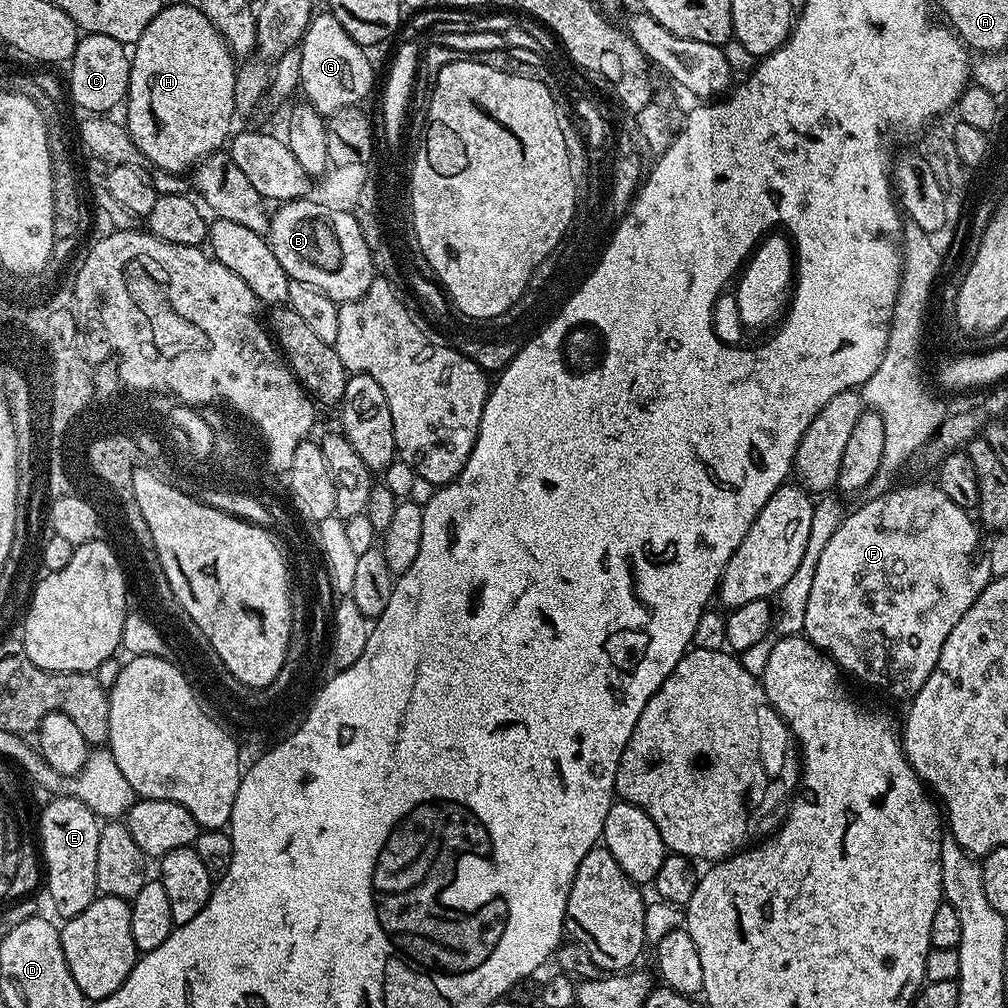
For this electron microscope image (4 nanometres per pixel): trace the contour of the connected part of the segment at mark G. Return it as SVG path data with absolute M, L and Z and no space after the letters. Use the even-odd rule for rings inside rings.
M321 10L313 15L298 47L302 54L299 91L321 116L327 118L343 108L355 108L371 94L372 64L364 53L365 45L354 42L331 12Z

